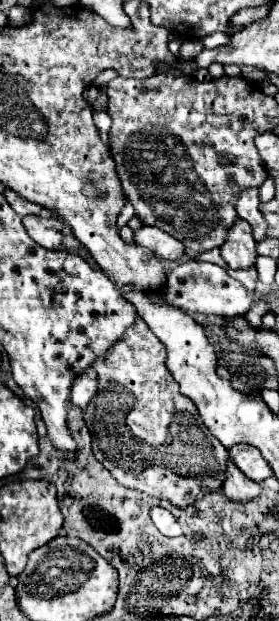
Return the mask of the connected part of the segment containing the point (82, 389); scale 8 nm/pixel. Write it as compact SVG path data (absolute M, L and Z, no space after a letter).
M88 368L88 370L82 372L82 374L76 378L76 382L72 384L70 400L72 400L74 406L78 406L78 408L84 410L96 392L98 392L98 378L96 378L94 368Z

